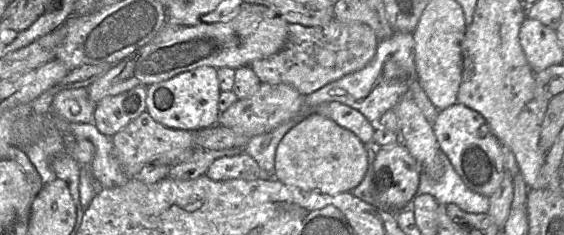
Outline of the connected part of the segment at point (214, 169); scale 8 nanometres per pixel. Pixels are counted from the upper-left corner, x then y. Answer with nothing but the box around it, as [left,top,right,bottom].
[205,151,264,181]

